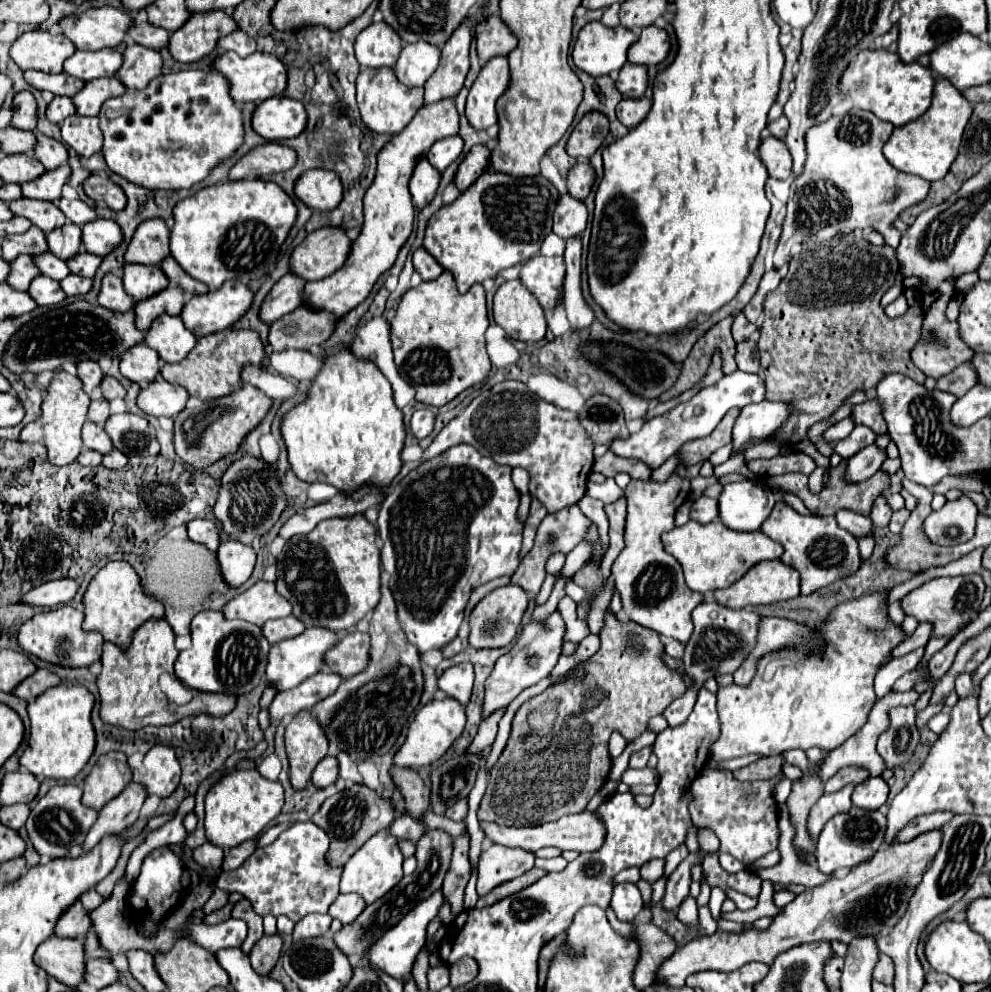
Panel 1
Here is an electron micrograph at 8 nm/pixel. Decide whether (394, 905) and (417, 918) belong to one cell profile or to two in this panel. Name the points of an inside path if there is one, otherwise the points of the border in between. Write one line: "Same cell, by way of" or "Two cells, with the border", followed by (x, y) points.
Two cells, with the border (365, 951), (369, 948), (369, 944), (372, 944), (378, 937), (381, 937), (390, 927), (399, 923), (416, 905), (423, 903), (436, 891), (441, 890)

